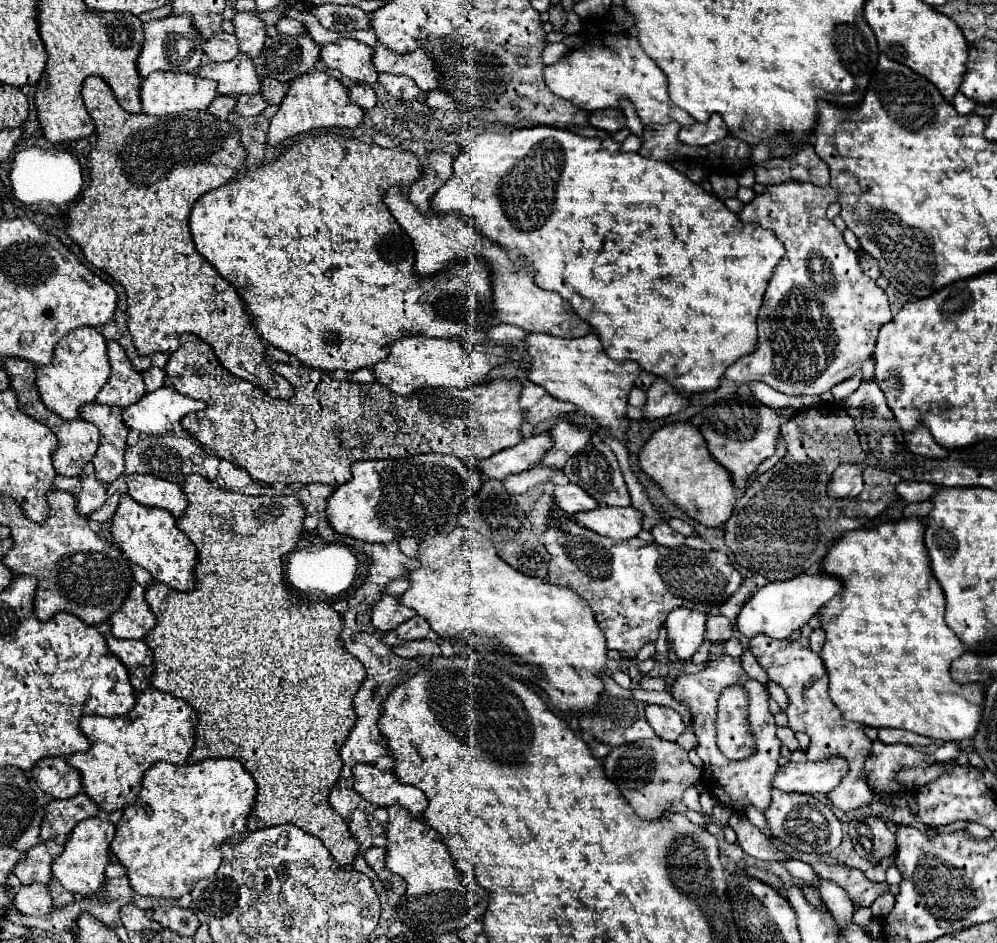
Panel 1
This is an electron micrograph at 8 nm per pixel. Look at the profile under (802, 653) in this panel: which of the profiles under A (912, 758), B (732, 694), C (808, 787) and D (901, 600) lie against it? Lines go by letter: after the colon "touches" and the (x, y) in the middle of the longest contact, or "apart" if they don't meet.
A: touches (864, 769)
B: apart
C: touches (833, 756)
D: touches (831, 698)

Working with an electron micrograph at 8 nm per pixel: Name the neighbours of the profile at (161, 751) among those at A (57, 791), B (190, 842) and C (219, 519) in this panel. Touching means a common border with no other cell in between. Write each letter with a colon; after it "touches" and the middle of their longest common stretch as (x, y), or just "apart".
A: touches (76, 769)
B: touches (145, 773)
C: touches (191, 707)

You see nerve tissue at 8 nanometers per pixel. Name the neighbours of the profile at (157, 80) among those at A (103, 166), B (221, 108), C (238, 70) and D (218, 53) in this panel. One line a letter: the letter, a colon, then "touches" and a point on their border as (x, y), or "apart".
A: touches (172, 114)
B: touches (211, 101)
C: touches (210, 80)
D: apart

